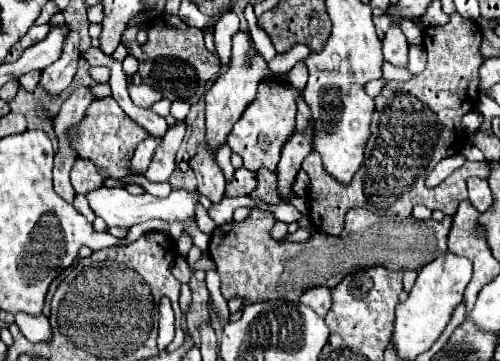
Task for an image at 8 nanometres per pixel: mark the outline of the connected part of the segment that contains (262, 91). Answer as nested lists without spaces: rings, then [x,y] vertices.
[[[267,76],[267,80],[261,80],[259,92],[255,100],[247,106],[247,112],[237,120],[235,128],[231,130],[227,144],[233,152],[239,152],[239,156],[245,162],[245,168],[249,170],[275,170],[277,162],[281,158],[283,144],[293,136],[295,132],[295,114],[297,114],[297,98],[301,96],[301,90],[295,90],[289,86],[281,76]]]

